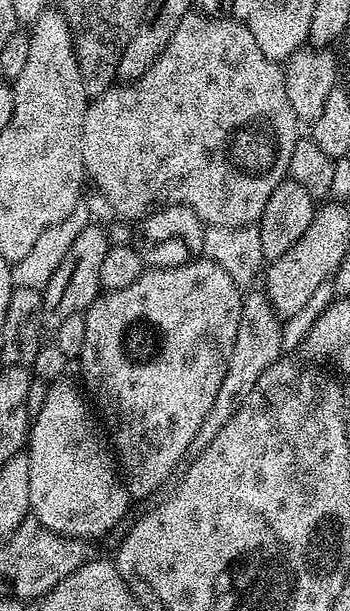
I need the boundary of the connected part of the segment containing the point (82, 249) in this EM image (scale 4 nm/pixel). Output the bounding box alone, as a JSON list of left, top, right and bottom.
[41,222,109,329]

